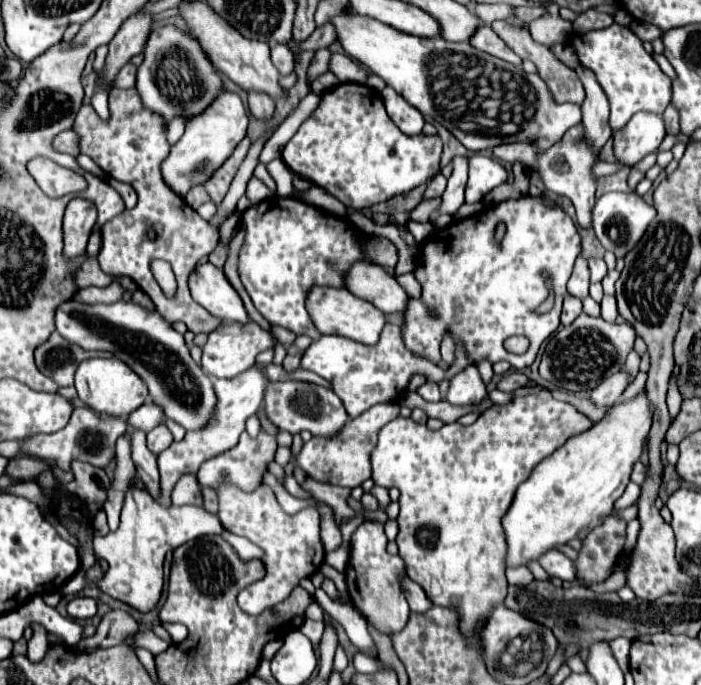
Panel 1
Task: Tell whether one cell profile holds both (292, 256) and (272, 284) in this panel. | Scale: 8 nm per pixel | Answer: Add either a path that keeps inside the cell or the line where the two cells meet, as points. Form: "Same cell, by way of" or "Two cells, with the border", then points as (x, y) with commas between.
Same cell, by way of (277, 271)

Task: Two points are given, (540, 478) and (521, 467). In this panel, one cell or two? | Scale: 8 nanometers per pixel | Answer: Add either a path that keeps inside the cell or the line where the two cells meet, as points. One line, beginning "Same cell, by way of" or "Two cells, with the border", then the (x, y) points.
Two cells, with the border (503, 520), (507, 511), (511, 508), (519, 485), (529, 478), (533, 469), (545, 457), (550, 457), (572, 436), (575, 436)

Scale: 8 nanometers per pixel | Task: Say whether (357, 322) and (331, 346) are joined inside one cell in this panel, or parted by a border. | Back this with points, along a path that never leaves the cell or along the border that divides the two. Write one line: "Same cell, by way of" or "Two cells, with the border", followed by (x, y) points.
Two cells, with the border (320, 336), (343, 336), (359, 341), (359, 343), (373, 346), (379, 341), (379, 335), (382, 333), (386, 323)

